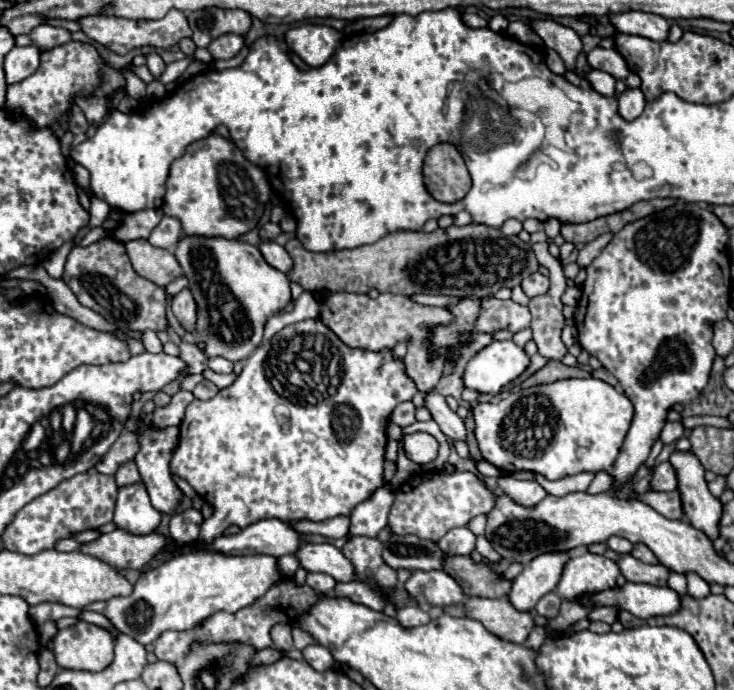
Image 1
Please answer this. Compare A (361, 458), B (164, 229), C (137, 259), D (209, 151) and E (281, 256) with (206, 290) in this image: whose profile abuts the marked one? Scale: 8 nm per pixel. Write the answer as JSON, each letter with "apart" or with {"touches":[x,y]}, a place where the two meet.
{"A":{"touches":[253,351]},"B":{"touches":[177,241]},"C":{"touches":[178,262]},"D":{"touches":[210,236]},"E":{"touches":[269,263]}}

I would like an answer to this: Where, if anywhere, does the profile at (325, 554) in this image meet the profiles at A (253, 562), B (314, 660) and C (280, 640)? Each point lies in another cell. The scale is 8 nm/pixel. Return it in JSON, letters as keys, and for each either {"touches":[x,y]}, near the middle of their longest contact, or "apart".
{"A":"apart","B":"apart","C":"apart"}

